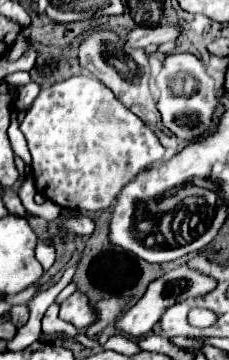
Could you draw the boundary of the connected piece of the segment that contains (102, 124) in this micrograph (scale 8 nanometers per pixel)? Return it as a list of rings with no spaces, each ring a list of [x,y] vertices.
[[[72,76],[40,90],[20,130],[32,154],[36,190],[72,212],[106,210],[124,184],[166,154],[156,134],[94,76]]]

